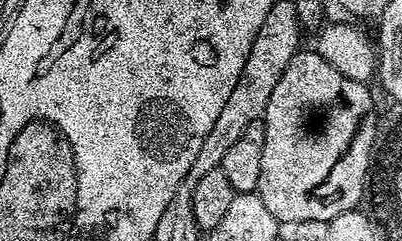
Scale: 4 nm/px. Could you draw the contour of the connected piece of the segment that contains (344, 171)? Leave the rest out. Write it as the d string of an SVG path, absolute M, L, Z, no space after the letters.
M301 49L295 57L286 65L286 73L282 73L281 80L274 87L274 93L270 95L270 105L264 110L263 123L265 125L265 145L262 152L261 179L258 194L265 202L267 209L274 215L278 223L298 221L324 221L330 222L334 217L344 215L350 211L350 203L360 195L360 183L364 179L364 163L368 163L368 143L371 143L371 122L374 111L377 109L377 100L372 100L368 92L368 83L350 81L350 77L342 77L326 57L322 57L315 49Z

